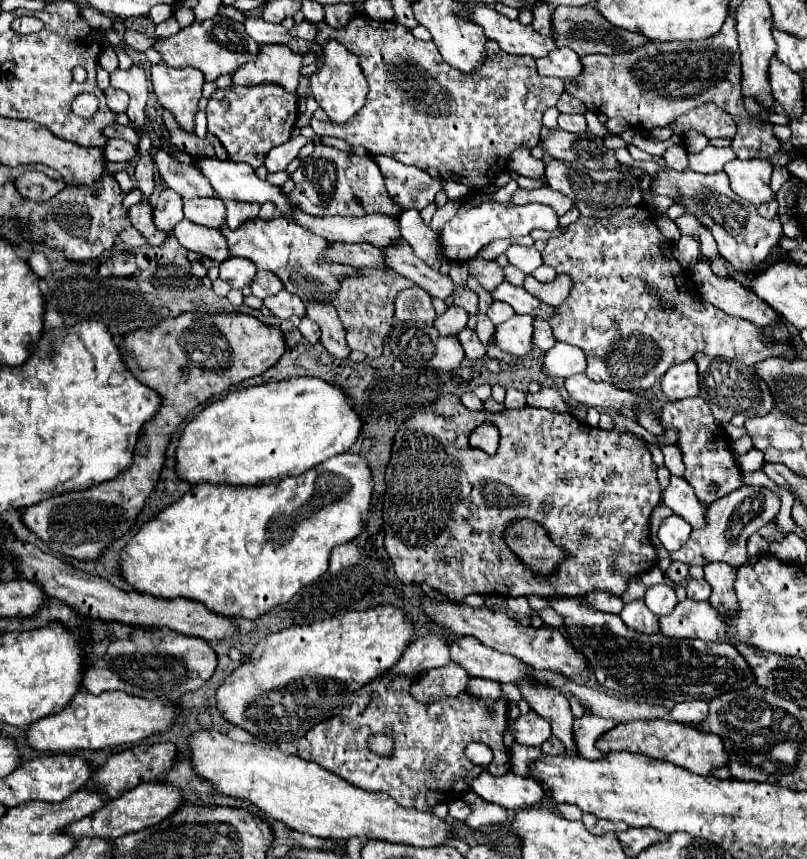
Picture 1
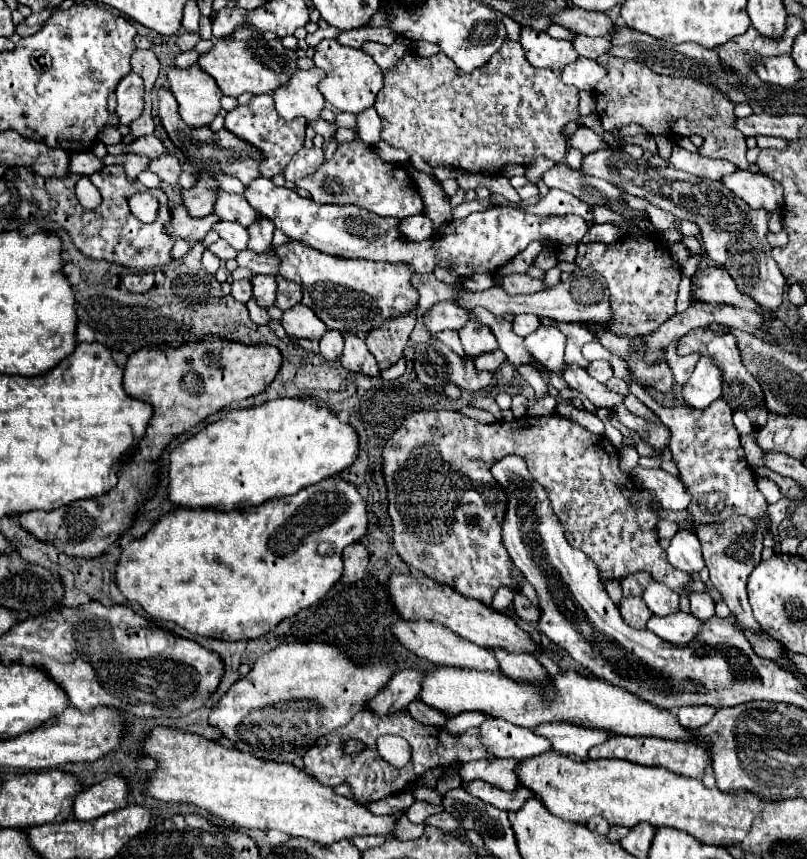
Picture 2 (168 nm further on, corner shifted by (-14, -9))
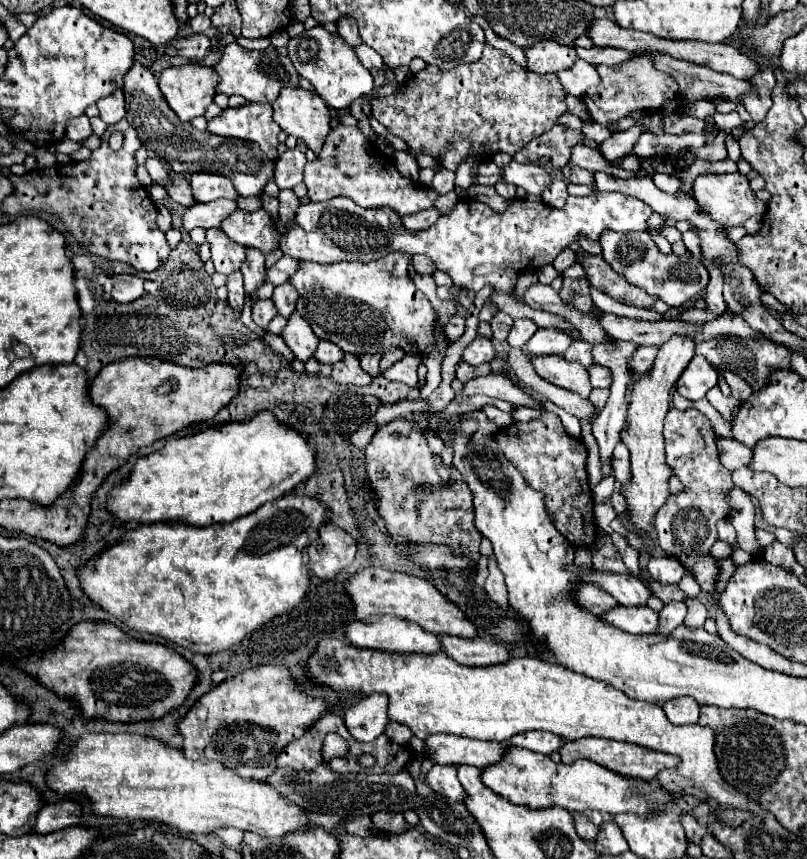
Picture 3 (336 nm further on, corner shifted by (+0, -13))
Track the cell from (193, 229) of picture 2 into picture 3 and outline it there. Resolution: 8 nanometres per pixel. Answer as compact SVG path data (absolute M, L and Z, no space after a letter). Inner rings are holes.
M226 198L208 202L208 204L194 204L182 216L182 226L186 232L190 232L194 226L208 230L208 228L220 226L222 220L236 210L238 210L238 204L234 200L226 200Z

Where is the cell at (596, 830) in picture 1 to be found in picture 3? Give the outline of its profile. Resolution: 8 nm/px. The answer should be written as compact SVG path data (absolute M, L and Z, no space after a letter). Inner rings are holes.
M570 812L572 814L572 820L574 820L574 826L576 826L576 832L584 838L584 840L594 840L596 838L596 832L598 832L598 826L594 826L584 814L580 812Z

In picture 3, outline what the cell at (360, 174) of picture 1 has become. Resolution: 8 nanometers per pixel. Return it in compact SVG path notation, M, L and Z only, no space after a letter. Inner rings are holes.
M336 126L320 152L320 156L306 164L304 168L304 184L308 186L308 196L312 202L324 202L336 196L348 196L358 206L364 208L394 208L400 216L408 216L420 210L426 210L434 206L438 192L430 186L418 186L404 178L396 166L394 160L380 150L374 148L374 144L360 132L360 128L354 126Z

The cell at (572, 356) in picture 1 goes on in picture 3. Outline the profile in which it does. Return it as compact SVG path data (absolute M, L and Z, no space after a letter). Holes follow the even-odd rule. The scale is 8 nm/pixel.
M592 364L588 368L588 374L590 374L590 382L592 382L594 388L610 388L610 384L612 384L612 372L606 366Z

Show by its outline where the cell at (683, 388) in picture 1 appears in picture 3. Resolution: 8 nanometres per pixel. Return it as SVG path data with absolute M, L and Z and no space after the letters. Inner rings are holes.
M694 356L692 362L682 372L680 380L676 382L676 390L688 400L700 400L716 384L718 384L716 368L704 356Z

